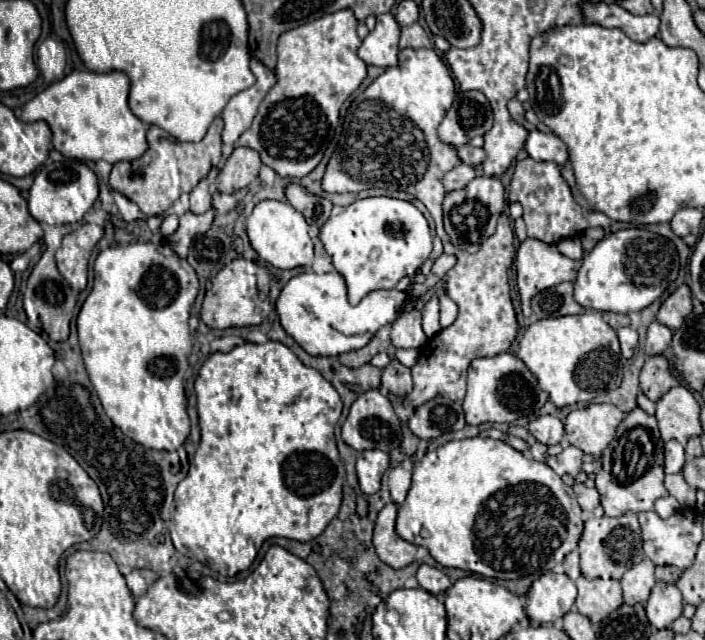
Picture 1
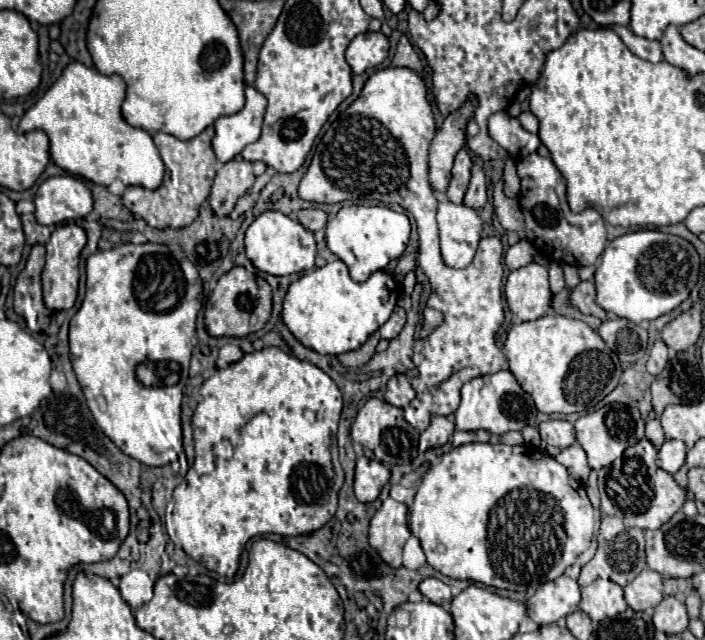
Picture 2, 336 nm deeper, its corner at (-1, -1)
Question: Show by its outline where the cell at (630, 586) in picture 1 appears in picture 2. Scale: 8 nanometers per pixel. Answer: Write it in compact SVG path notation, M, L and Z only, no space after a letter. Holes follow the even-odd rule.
M650 568L642 570L628 586L624 586L624 598L632 610L650 610L664 598L662 576Z

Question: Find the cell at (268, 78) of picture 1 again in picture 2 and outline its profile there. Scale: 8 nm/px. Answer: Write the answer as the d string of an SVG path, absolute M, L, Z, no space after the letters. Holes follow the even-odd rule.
M246 86L244 108L232 116L220 116L214 122L216 136L212 140L212 146L220 162L230 162L244 150L244 146L260 138L264 110L266 98L254 86Z

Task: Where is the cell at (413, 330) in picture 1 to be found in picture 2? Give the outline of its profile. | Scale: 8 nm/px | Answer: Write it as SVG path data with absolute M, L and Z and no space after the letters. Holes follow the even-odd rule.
M394 308L390 320L380 328L380 336L386 340L394 340L400 336L404 324L406 324L406 312L402 308Z

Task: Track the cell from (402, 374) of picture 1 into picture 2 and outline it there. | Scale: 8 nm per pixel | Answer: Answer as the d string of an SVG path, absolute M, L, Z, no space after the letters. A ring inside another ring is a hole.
M394 374L388 384L386 384L386 402L392 404L392 406L398 406L398 408L404 408L408 406L412 400L414 400L416 392L412 390L410 386L410 380L406 378L406 374Z

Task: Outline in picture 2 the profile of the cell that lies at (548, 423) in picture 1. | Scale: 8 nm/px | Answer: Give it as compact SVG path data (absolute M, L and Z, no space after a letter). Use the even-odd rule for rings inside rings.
M546 420L538 426L542 440L556 448L568 448L576 442L576 430L568 420Z

